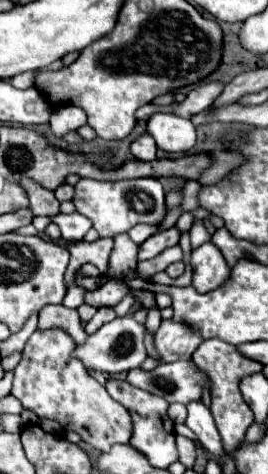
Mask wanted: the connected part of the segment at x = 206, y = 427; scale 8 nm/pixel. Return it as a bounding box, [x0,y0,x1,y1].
[185,401,223,455]

